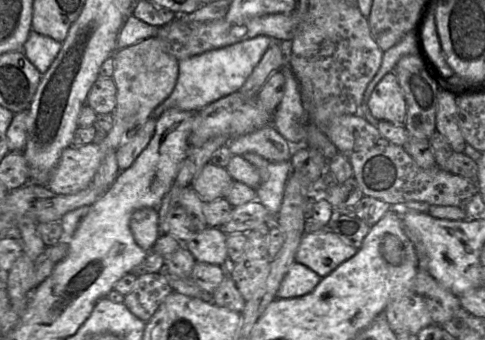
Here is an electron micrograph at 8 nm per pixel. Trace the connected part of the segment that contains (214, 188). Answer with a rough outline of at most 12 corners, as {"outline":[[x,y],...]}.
{"outline":[[207,163],[191,187],[207,203],[226,196],[233,178]]}

